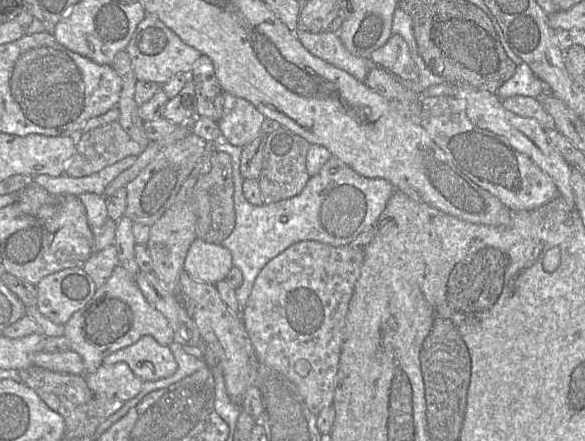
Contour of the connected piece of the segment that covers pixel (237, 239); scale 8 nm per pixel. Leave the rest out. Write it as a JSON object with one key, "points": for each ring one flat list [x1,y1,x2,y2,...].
{"points":[[223,140,209,145,214,152,225,152,231,158,236,221,232,233,221,245,230,251,232,265,240,269,243,276,242,285,235,289,240,314,256,277,271,259,301,241,318,241,333,247,350,244,363,231,374,227,395,190,387,180,361,176,331,156,318,174,309,178,298,195,256,206,246,200,242,190,244,180,240,174,240,161,243,148]]}

